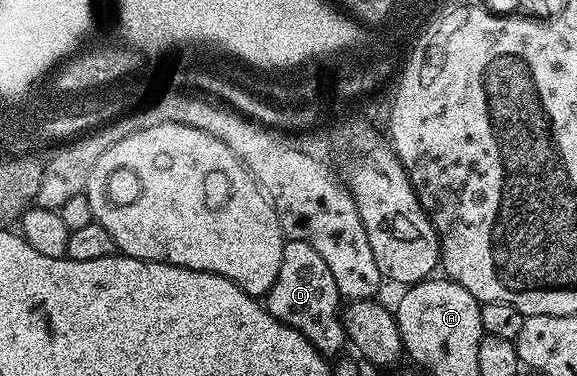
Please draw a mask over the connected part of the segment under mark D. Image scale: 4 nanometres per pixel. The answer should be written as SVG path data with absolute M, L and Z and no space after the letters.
M302 240L285 241L282 248L282 268L278 268L278 280L266 295L266 305L270 316L282 324L302 332L310 344L325 356L336 356L346 346L344 319L342 317L342 299L338 284L326 265L326 260Z

